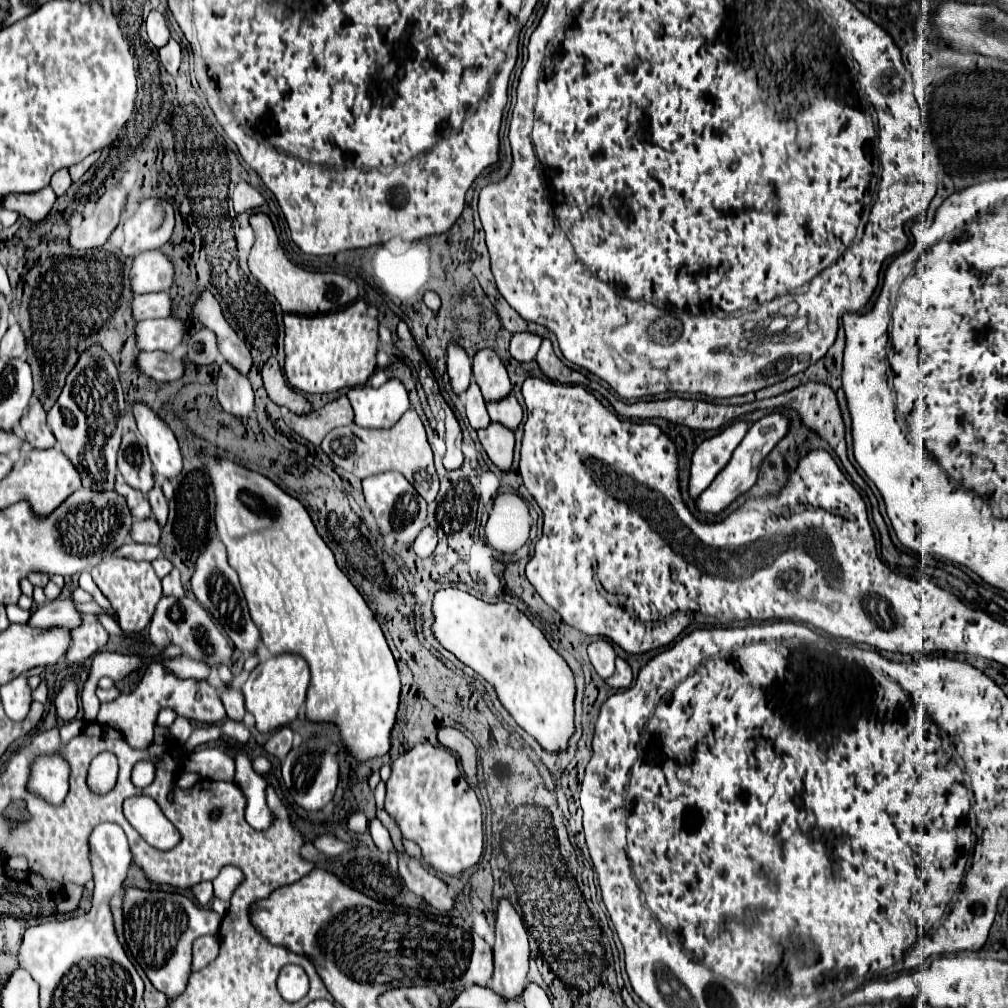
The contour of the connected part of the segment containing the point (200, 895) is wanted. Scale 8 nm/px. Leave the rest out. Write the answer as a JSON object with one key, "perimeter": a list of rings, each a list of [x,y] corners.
{"perimeter":[[[204,881],[192,887],[192,894],[195,901],[201,905],[207,905],[214,897],[211,881]]]}

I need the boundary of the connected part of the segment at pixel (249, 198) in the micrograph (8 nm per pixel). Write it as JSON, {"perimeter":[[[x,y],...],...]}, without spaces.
{"perimeter":[[[239,181],[237,187],[235,187],[235,193],[233,193],[233,205],[235,205],[235,211],[237,213],[243,213],[247,209],[255,209],[255,207],[261,207],[265,203],[263,195],[253,189],[247,181]]]}

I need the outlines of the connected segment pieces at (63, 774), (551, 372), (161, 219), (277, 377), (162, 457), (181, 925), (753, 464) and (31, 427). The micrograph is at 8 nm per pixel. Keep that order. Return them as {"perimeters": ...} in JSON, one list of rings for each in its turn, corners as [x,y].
{"perimeters":[[[[57,755],[35,759],[27,787],[29,791],[40,795],[47,802],[60,805],[69,790],[67,763]]],[[[551,343],[549,345],[541,345],[539,353],[537,353],[537,363],[541,367],[541,371],[553,379],[553,381],[559,381],[559,383],[569,383],[569,367],[553,353],[553,347]]],[[[145,199],[139,209],[125,221],[123,255],[135,257],[147,249],[163,247],[173,233],[175,211],[165,199]]],[[[271,357],[263,365],[261,373],[263,373],[263,385],[265,385],[267,395],[273,403],[283,405],[283,407],[287,407],[287,409],[291,409],[293,413],[299,413],[299,415],[311,411],[311,403],[287,383],[287,379],[281,371],[281,365],[275,357]]],[[[143,401],[133,403],[133,415],[137,419],[139,433],[147,441],[147,449],[149,449],[155,471],[163,473],[167,479],[175,479],[181,473],[183,457],[173,431]]],[[[129,889],[123,899],[125,941],[131,955],[143,967],[155,989],[167,997],[177,997],[187,989],[191,975],[191,945],[199,935],[215,935],[221,917],[209,909],[201,909],[191,899],[177,893]]],[[[771,413],[771,415],[765,415],[761,417],[757,423],[751,425],[751,429],[747,431],[745,439],[739,443],[739,447],[735,449],[731,461],[727,463],[727,467],[717,475],[717,479],[699,495],[697,499],[697,507],[703,511],[703,513],[719,513],[723,511],[731,501],[735,501],[741,493],[749,491],[755,481],[757,481],[757,473],[759,473],[759,467],[761,467],[761,461],[773,451],[773,447],[787,435],[789,431],[789,425],[791,425],[791,419],[783,413]]],[[[33,399],[27,413],[21,417],[21,431],[25,433],[27,443],[31,443],[37,449],[49,449],[55,447],[55,435],[49,429],[45,421],[45,409],[39,399]]]]}

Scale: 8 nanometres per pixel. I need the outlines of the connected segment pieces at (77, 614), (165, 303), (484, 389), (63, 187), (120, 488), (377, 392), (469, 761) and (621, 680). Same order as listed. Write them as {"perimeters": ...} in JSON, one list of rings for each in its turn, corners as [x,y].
{"perimeters":[[[[59,597],[55,601],[49,601],[41,605],[29,619],[35,627],[69,627],[77,629],[83,623],[83,613],[77,609],[75,601],[71,597]]],[[[167,291],[135,295],[135,299],[133,299],[133,317],[137,321],[169,317],[171,309],[173,309],[173,301]]],[[[481,349],[473,357],[473,377],[485,401],[499,401],[511,393],[511,383],[503,361],[493,349]]],[[[59,169],[57,173],[53,173],[51,177],[51,187],[57,195],[63,195],[71,185],[71,177],[69,177],[69,171],[67,169]]],[[[117,473],[117,477],[115,477],[115,491],[127,499],[127,505],[129,505],[133,517],[145,519],[151,515],[151,507],[149,507],[149,501],[145,499],[145,495],[135,491],[133,487],[129,487],[125,483],[125,479],[121,477],[121,473]]],[[[389,379],[379,389],[351,387],[347,397],[355,411],[355,423],[367,429],[389,429],[411,407],[407,389],[399,379]]],[[[451,727],[441,729],[437,737],[439,737],[439,743],[443,747],[451,749],[459,757],[465,775],[473,779],[475,771],[477,771],[477,747],[471,743],[471,739],[465,737],[461,731],[451,729]]],[[[617,657],[617,669],[615,673],[607,679],[607,683],[615,689],[627,689],[633,681],[633,673],[631,673],[631,667],[629,663],[623,659],[623,657]]]]}

